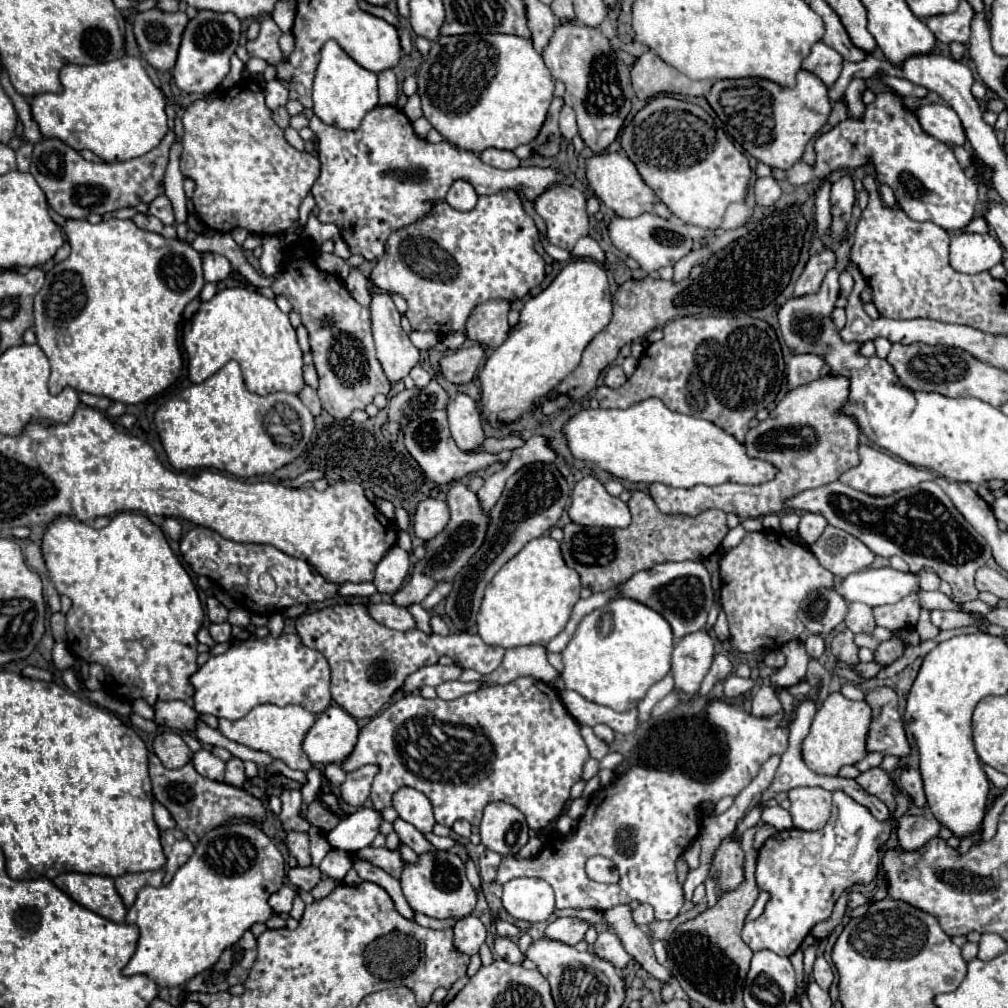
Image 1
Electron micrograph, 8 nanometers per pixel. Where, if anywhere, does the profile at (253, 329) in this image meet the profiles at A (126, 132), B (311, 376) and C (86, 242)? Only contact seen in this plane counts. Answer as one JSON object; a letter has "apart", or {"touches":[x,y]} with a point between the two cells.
{"A":"apart","B":{"touches":[302,370]},"C":{"touches":[182,352]}}

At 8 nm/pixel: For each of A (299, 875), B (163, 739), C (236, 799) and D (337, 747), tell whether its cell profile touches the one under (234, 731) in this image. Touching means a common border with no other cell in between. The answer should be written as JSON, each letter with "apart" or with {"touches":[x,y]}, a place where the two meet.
{"A":"apart","B":"apart","C":"apart","D":{"touches":[303,739]}}

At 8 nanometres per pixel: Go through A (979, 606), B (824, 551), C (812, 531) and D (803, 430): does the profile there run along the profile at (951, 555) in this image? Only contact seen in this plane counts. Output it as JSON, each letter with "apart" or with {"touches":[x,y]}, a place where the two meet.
{"A":{"touches":[969,601]},"B":{"touches":[854,536]},"C":{"touches":[817,514]},"D":{"touches":[806,490]}}

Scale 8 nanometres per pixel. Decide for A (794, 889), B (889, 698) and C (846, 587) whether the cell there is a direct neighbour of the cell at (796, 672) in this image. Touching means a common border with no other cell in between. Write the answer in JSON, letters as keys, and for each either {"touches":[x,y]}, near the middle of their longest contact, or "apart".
{"A":"apart","B":"apart","C":"apart"}

